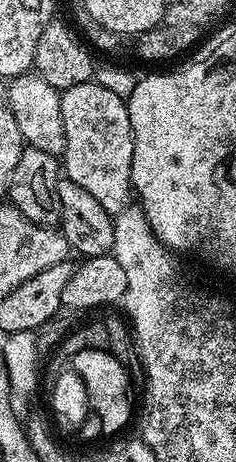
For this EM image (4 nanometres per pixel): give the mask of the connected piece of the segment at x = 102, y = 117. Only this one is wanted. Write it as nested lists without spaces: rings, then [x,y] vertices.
[[[92,81],[65,89],[59,100],[65,137],[62,174],[69,181],[81,185],[81,189],[86,189],[112,217],[120,215],[133,199],[131,166],[135,146],[125,99]]]

